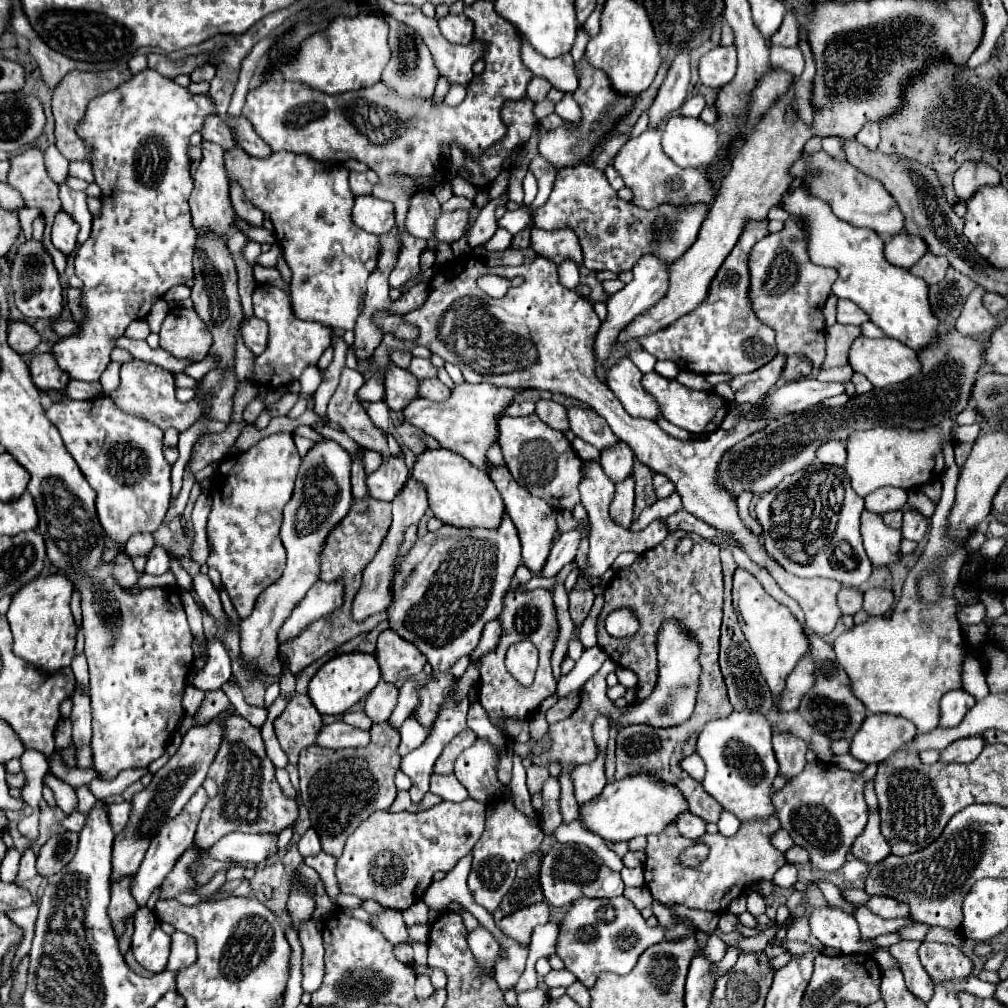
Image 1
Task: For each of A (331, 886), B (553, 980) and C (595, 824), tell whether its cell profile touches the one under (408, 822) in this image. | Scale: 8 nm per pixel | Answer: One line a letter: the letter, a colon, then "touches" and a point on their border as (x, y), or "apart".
A: touches (335, 876)
B: apart
C: apart

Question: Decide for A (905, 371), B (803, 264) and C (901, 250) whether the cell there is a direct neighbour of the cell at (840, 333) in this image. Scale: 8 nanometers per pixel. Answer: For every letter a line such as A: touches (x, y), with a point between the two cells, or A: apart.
A: touches (849, 348)
B: touches (825, 348)
C: apart

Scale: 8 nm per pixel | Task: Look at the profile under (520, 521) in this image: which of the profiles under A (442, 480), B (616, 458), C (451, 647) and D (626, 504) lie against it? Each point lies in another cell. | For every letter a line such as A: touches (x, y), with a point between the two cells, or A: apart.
A: touches (497, 489)
B: apart
C: touches (517, 535)
D: apart

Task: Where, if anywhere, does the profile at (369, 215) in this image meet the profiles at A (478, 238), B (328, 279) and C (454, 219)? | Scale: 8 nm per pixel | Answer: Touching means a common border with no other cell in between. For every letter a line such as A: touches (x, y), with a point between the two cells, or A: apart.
A: apart
B: touches (358, 226)
C: apart

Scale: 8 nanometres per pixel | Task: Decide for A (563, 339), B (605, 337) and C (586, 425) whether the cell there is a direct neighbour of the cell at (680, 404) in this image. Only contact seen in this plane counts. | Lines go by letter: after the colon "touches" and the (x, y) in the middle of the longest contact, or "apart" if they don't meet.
A: touches (710, 432)
B: apart
C: apart

